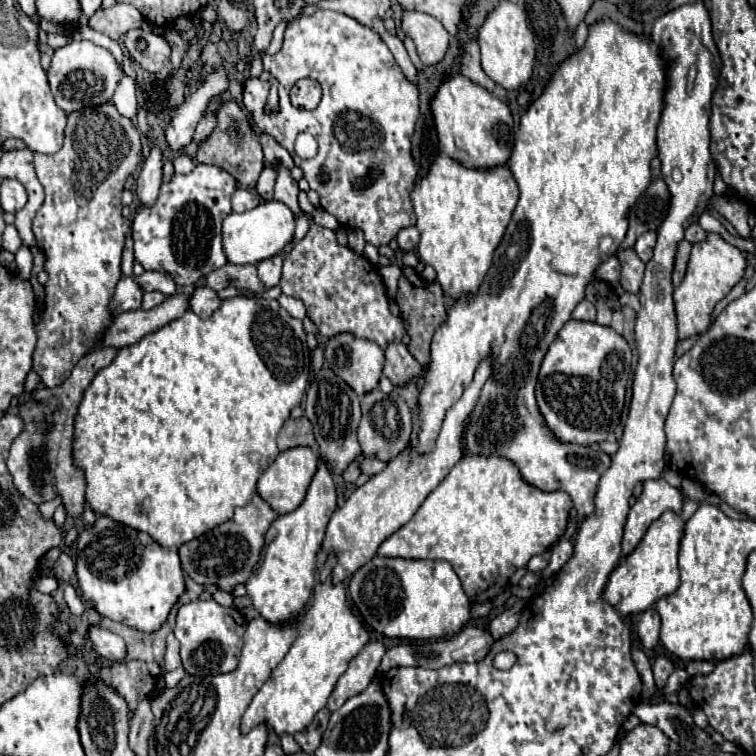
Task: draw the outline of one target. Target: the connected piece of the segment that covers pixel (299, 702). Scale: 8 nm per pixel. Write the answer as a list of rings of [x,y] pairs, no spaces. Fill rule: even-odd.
[[[327,578],[325,582],[317,580],[311,604],[301,618],[299,638],[295,638],[285,658],[273,668],[269,680],[253,696],[241,720],[241,732],[247,734],[259,724],[265,724],[277,736],[293,736],[297,732],[303,732],[313,722],[315,714],[327,704],[327,698],[333,692],[339,676],[347,670],[347,664],[367,642],[369,632],[349,610],[345,586],[331,586],[331,578]]]

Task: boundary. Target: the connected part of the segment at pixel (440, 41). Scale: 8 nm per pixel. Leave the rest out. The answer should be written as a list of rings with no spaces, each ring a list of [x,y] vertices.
[[[403,10],[401,12],[401,32],[403,36],[411,38],[415,42],[417,54],[423,64],[437,64],[443,60],[447,46],[449,46],[449,34],[443,28],[439,20],[433,16],[419,12],[419,10]]]

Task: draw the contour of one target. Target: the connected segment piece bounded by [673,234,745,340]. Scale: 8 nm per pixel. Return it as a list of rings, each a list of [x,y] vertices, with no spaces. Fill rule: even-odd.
[[[709,234],[705,242],[699,242],[691,250],[691,258],[687,264],[687,274],[679,288],[675,290],[675,310],[677,310],[677,326],[679,340],[687,340],[705,332],[711,324],[711,314],[717,302],[721,302],[735,284],[739,284],[745,276],[745,256],[717,234]]]

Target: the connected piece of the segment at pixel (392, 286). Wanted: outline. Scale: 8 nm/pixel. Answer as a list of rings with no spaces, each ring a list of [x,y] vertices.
[[[381,266],[381,276],[385,280],[385,286],[387,286],[387,294],[391,300],[397,302],[397,282],[399,282],[399,276],[401,276],[401,270],[399,266]]]

